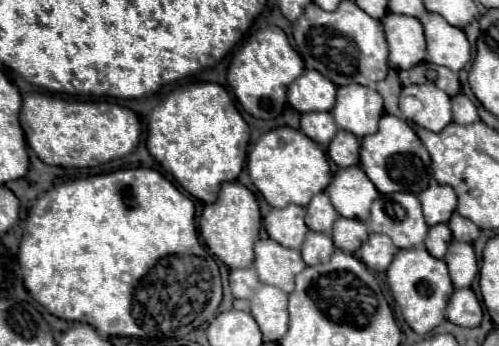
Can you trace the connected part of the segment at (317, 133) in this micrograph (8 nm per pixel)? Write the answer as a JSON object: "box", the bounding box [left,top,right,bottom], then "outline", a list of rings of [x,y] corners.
{"box":[300,111,338,145],"outline":[[[322,111],[304,113],[300,125],[302,125],[302,133],[308,139],[314,139],[314,143],[318,143],[318,145],[328,145],[338,131],[332,117],[328,113],[322,113]]]}

